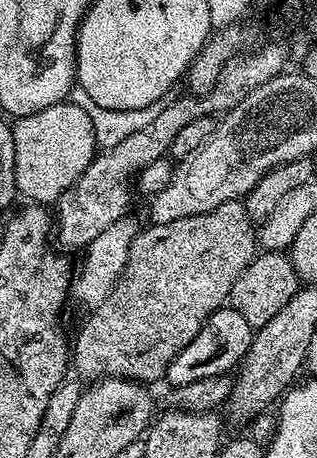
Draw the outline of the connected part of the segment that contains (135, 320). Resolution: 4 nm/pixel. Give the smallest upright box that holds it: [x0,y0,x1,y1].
[70,200,258,382]

